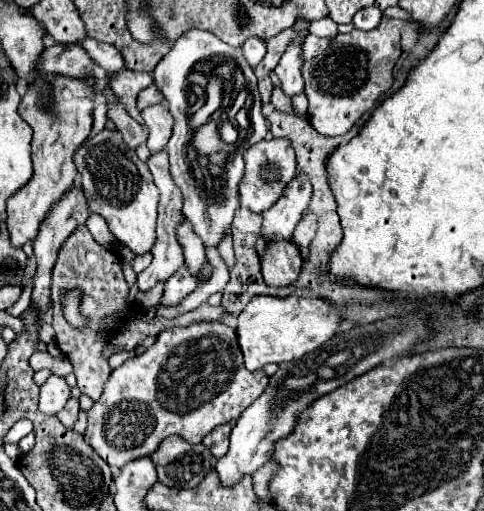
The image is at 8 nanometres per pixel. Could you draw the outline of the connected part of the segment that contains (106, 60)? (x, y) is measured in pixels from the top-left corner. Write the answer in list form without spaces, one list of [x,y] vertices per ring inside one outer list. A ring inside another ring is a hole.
[[[86,38],[86,40],[82,42],[82,46],[84,46],[84,50],[90,54],[90,58],[92,58],[100,68],[106,70],[106,74],[114,76],[114,74],[126,70],[124,58],[122,58],[122,54],[120,54],[114,46],[102,44],[102,42],[92,42],[92,38]]]

